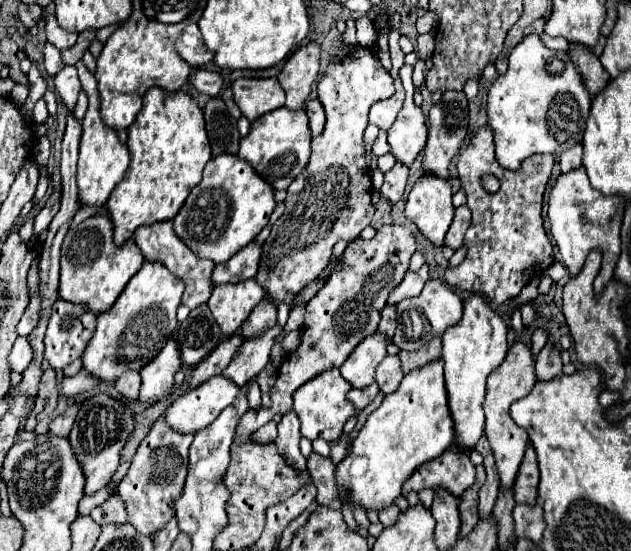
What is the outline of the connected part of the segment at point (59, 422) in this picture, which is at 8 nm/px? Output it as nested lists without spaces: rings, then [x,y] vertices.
[[[71,405],[71,407],[67,407],[59,417],[55,417],[55,419],[51,421],[51,425],[49,425],[49,433],[59,435],[59,437],[67,437],[69,431],[71,431],[71,425],[73,425],[73,421],[75,421],[77,409],[79,409],[77,405]]]

